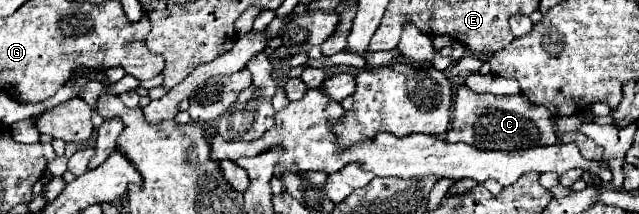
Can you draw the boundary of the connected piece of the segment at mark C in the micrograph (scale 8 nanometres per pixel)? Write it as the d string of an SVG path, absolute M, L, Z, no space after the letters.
M466 84L456 88L452 130L446 134L446 142L466 142L480 150L524 150L534 146L556 144L554 118L544 106L532 104L524 94L520 96L494 96L472 92Z

